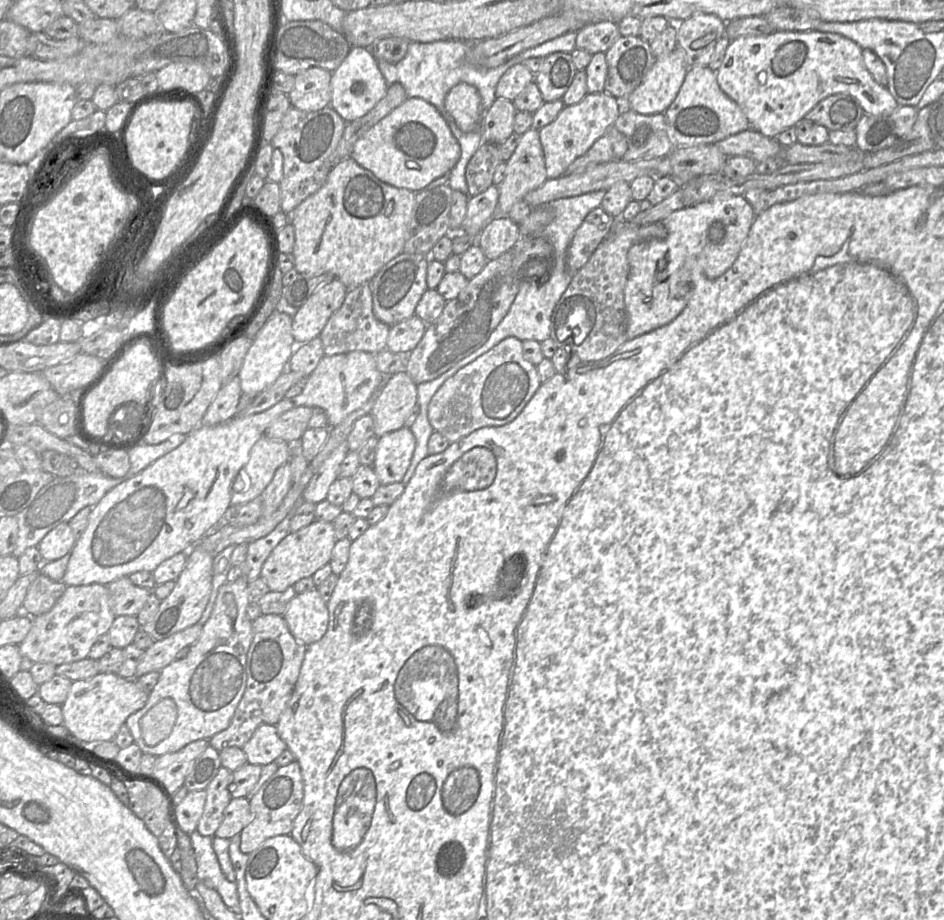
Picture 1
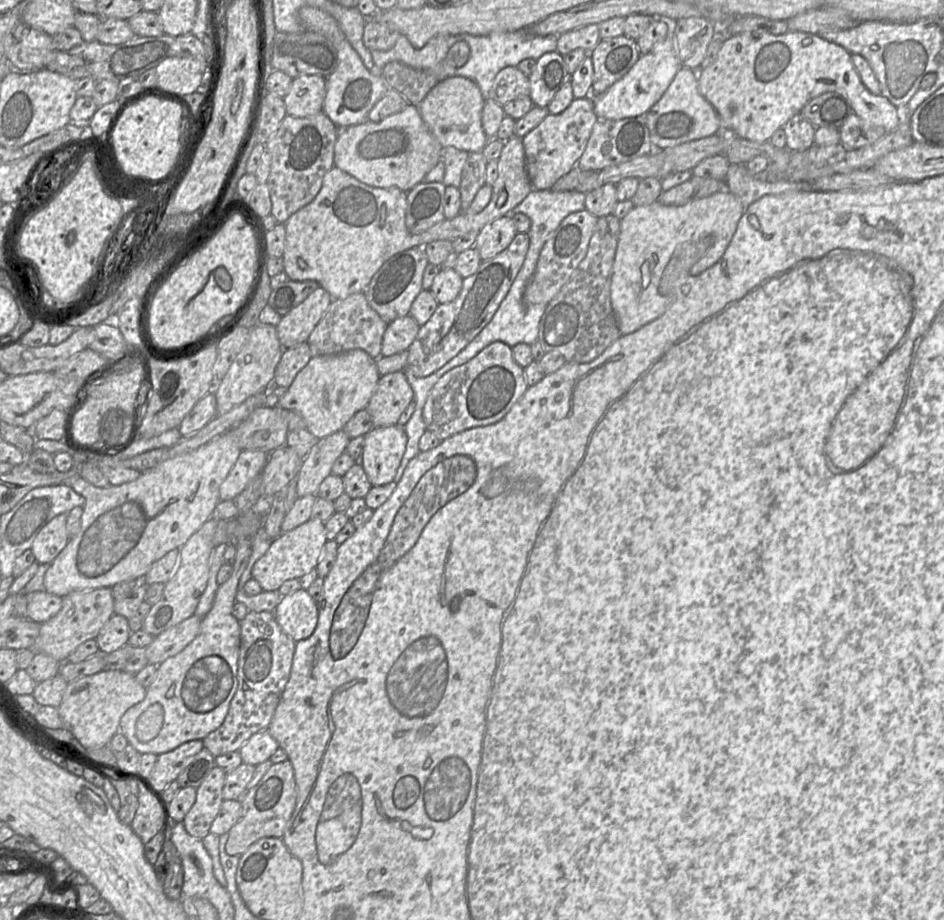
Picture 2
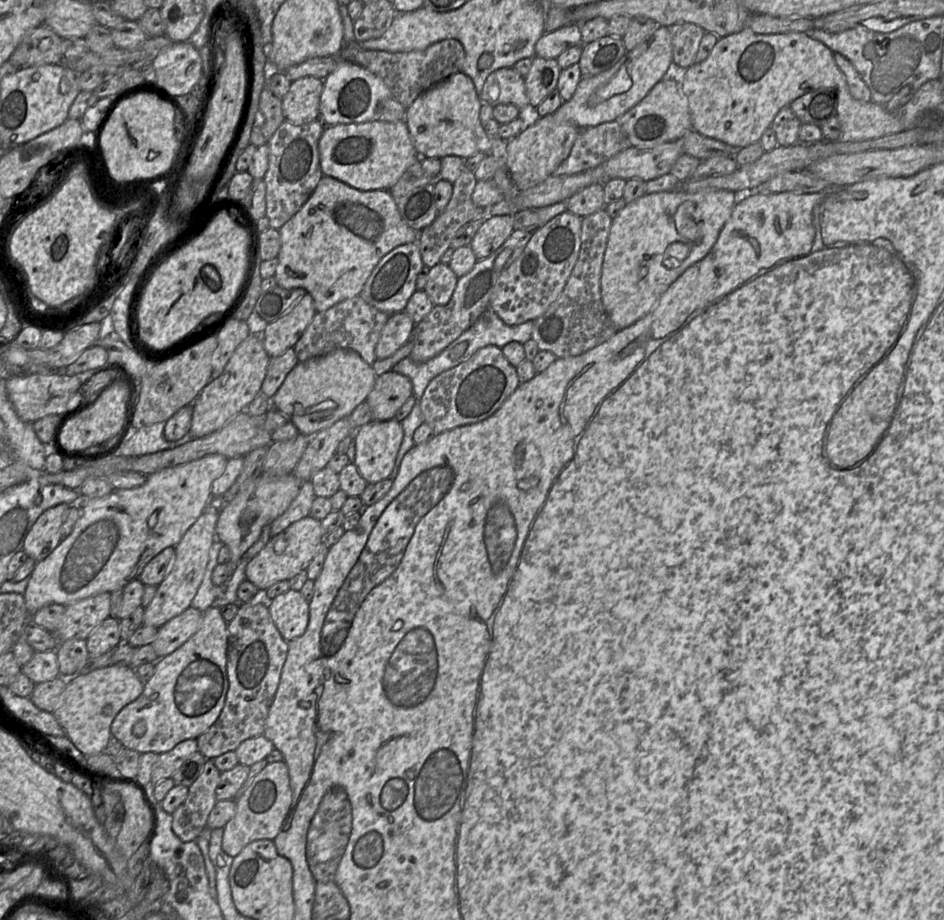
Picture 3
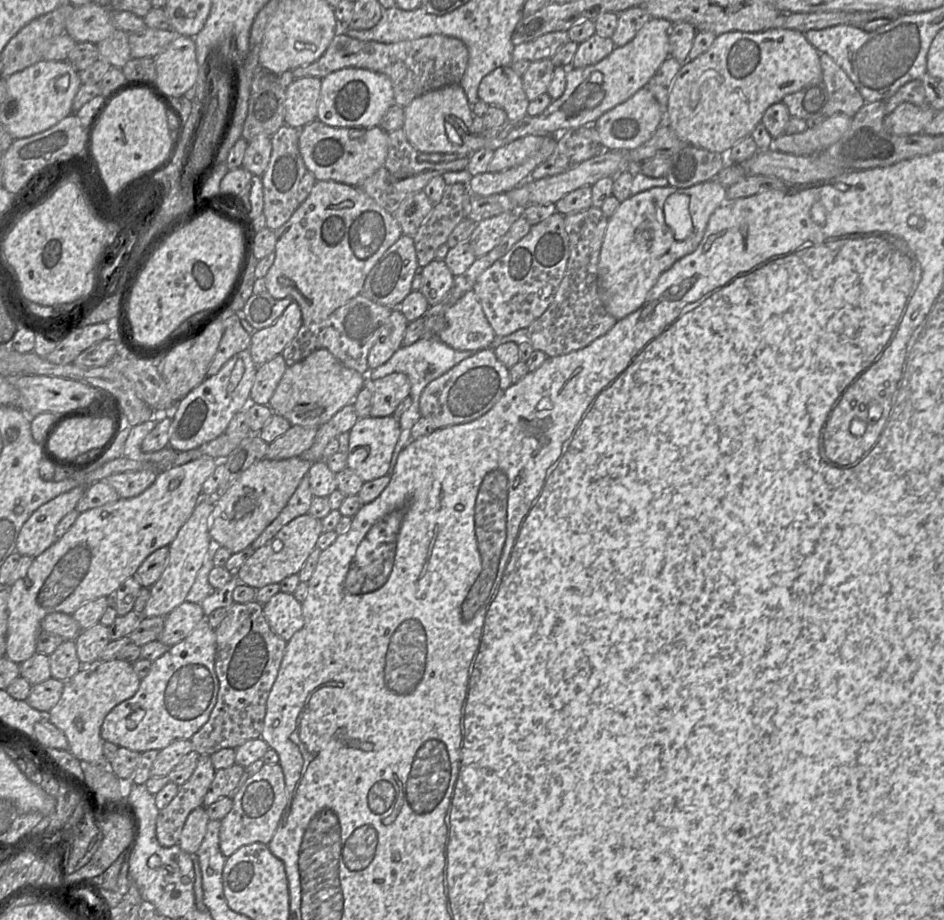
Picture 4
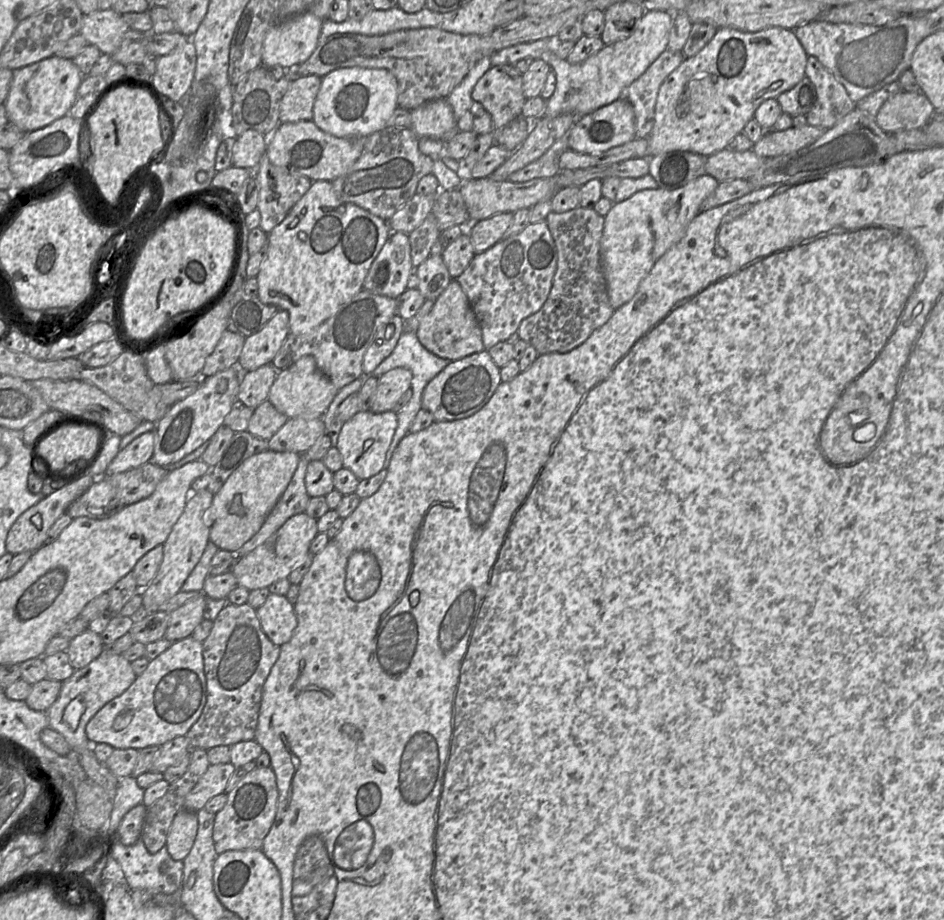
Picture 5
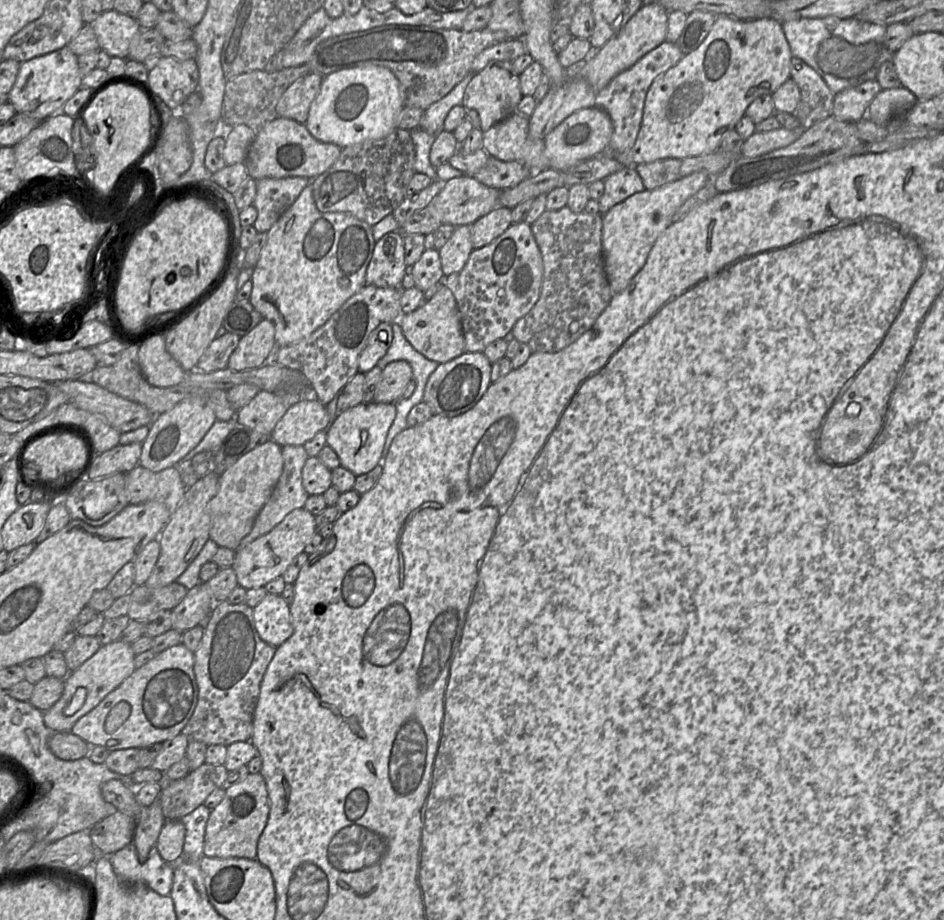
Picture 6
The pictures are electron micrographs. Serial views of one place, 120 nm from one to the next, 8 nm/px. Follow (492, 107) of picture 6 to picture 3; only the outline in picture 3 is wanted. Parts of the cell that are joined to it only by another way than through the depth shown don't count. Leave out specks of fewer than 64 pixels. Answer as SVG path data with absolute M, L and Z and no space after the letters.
M513 67L500 68L492 72L487 77L479 97L482 102L487 102L492 106L513 104L522 113L530 112L524 77Z

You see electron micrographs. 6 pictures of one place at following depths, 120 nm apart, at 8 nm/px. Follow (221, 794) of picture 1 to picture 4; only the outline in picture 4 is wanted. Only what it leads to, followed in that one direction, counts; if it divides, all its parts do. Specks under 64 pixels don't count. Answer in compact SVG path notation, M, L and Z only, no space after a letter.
M200 755L191 777L179 786L177 795L159 811L156 820L157 840L163 847L178 845L189 814L203 806L203 800L215 777L210 755Z

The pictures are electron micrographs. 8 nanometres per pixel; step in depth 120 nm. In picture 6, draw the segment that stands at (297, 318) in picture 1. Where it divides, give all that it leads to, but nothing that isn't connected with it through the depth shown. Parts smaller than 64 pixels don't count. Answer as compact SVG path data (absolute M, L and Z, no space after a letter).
M262 319L249 333L240 338L237 348L230 355L227 368L244 371L275 364L271 361L276 350L275 326Z

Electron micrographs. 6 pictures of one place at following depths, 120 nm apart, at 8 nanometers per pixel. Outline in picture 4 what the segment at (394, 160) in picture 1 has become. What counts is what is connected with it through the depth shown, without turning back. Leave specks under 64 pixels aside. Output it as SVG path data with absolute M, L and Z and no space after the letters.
M316 119L300 129L298 148L306 168L317 181L335 181L350 186L359 186L384 164L388 154L389 139L388 132L380 126L372 128L331 127Z

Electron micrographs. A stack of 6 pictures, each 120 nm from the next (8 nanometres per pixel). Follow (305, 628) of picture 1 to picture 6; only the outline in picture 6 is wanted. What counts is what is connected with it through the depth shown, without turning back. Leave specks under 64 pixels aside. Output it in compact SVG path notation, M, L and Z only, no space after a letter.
M267 593L253 608L253 618L260 638L278 648L293 634L291 608L281 595Z

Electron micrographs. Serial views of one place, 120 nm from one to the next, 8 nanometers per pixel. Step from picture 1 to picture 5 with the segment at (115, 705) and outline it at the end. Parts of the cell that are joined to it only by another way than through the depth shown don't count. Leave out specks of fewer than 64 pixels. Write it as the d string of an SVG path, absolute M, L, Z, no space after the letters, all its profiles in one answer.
M104 648L102 653L87 666L77 669L65 681L57 700L46 711L49 727L59 732L72 748L72 754L83 768L87 778L102 786L109 793L115 793L118 786L116 777L94 754L94 745L86 735L86 725L90 719L109 701L120 696L135 681L137 675L131 662L121 654Z

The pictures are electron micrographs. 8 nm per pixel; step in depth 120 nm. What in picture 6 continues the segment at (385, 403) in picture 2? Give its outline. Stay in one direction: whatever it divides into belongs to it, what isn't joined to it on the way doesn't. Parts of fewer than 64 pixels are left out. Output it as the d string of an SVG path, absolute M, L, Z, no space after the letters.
M404 360L390 362L382 370L373 402L396 403L412 379L413 372L408 362Z

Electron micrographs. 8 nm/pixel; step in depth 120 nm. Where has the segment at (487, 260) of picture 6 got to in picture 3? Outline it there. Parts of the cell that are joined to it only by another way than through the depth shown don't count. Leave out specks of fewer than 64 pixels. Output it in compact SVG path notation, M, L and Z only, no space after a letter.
M563 212L533 232L523 253L504 270L493 288L489 308L507 325L535 321L560 296L578 260L582 217Z

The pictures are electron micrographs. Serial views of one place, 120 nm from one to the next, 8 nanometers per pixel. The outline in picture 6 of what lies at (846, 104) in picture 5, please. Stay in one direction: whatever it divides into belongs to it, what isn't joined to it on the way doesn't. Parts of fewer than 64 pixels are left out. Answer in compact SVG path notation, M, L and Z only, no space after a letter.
M792 58L790 79L799 87L801 98L794 112L802 129L808 129L833 113L835 94L823 78L801 59Z

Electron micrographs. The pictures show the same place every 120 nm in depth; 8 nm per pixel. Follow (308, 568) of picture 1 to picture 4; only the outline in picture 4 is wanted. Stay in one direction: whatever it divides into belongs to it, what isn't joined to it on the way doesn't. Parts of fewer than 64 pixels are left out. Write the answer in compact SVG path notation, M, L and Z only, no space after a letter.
M309 514L301 515L283 526L273 538L258 548L235 572L235 576L240 583L257 590L271 583L279 583L292 574L298 574L316 548L322 533L321 519Z

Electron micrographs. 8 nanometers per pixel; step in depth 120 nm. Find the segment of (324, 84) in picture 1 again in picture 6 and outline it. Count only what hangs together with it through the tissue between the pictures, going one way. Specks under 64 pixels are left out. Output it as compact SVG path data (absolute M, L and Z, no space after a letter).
M309 73L292 83L277 104L278 117L289 118L305 124L310 105L320 90L323 78L318 73Z

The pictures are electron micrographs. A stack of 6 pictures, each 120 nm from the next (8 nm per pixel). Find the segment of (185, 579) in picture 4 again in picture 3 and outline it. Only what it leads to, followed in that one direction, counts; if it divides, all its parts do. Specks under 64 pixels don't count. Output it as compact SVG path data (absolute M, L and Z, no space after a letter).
M204 511L174 547L175 556L170 570L157 586L154 598L145 608L143 625L160 628L170 619L191 607L191 602L204 577L211 545L216 540L218 515L216 512Z

